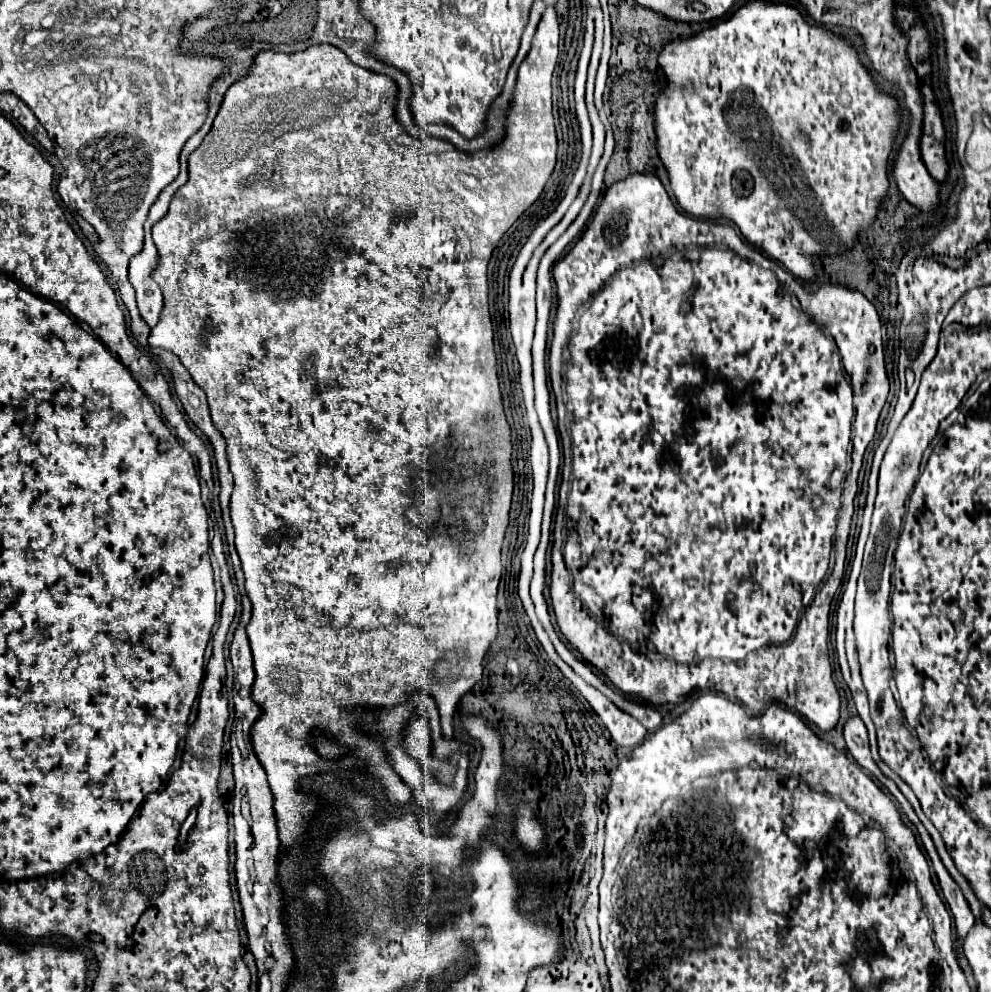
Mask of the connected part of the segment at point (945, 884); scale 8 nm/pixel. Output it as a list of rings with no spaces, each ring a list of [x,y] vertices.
[[[925,846],[925,850],[927,850],[929,858],[931,858],[931,864],[933,864],[933,868],[935,868],[935,874],[937,874],[937,878],[939,878],[939,884],[941,884],[941,890],[943,890],[943,896],[945,896],[949,908],[951,908],[953,918],[955,918],[957,938],[963,940],[963,938],[969,934],[969,930],[973,928],[975,918],[973,918],[973,914],[971,914],[971,910],[969,910],[969,906],[967,906],[967,902],[965,902],[965,898],[963,898],[959,886],[953,882],[953,878],[951,878],[949,872],[945,870],[943,862],[939,860],[935,846]]]

